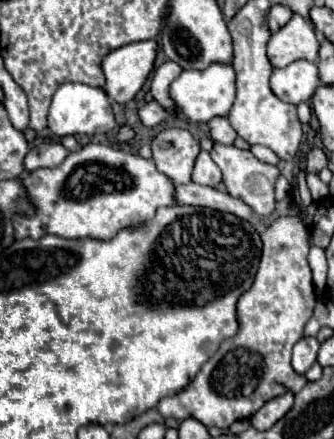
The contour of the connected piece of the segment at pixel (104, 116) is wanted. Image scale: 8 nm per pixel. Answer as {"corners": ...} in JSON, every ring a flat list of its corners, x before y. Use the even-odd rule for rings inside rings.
{"corners":[[66,82,56,90,56,94,52,98,50,112,48,112,48,128,56,136,62,138,68,134,88,134,88,136,104,134,104,132,110,132,114,126,116,126,116,122,114,122,112,106,110,106,110,100,102,88]]}

